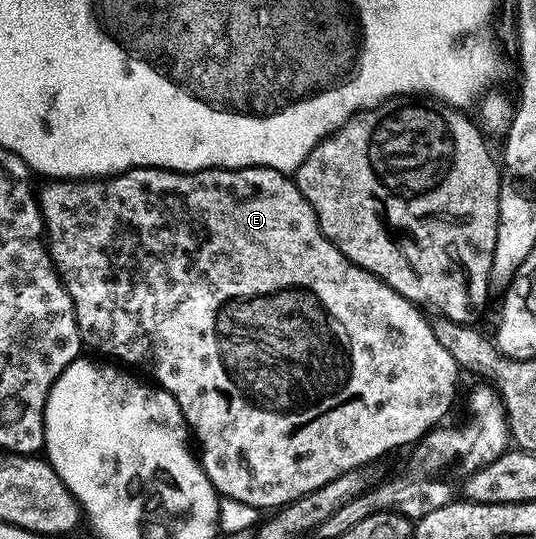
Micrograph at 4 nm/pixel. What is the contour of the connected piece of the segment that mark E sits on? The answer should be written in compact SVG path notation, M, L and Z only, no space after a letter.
M131 167L128 171L122 171L107 177L85 177L82 179L54 179L45 182L45 187L38 191L38 204L40 206L40 216L44 219L44 235L46 236L46 246L48 256L52 258L52 266L56 269L56 274L64 283L66 293L70 295L70 301L74 305L76 314L76 324L80 330L80 338L85 348L93 347L96 351L101 351L104 356L112 361L119 361L129 368L137 369L141 367L144 371L149 371L155 380L164 390L170 392L174 401L178 401L178 409L182 409L184 422L194 439L200 442L199 461L204 472L208 475L208 480L214 484L217 492L223 498L234 501L245 502L246 505L259 509L272 507L279 509L294 502L298 497L326 485L326 481L334 481L342 473L346 473L355 467L364 467L368 463L375 463L383 460L383 455L387 451L392 451L395 447L407 448L415 445L433 430L441 422L440 419L452 407L452 402L456 399L456 375L458 368L454 357L438 345L438 337L434 337L431 322L426 318L417 304L412 303L406 297L402 297L390 285L386 285L377 275L371 275L366 269L354 265L348 258L333 245L322 233L318 225L318 217L314 209L302 197L302 193L296 188L295 182L285 172L275 171L269 167L207 167L204 171L167 171L164 167Z

